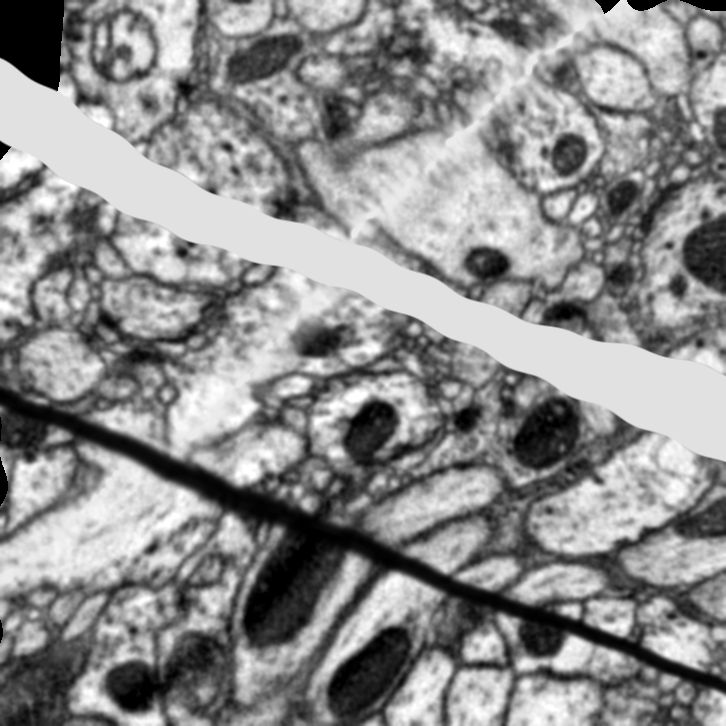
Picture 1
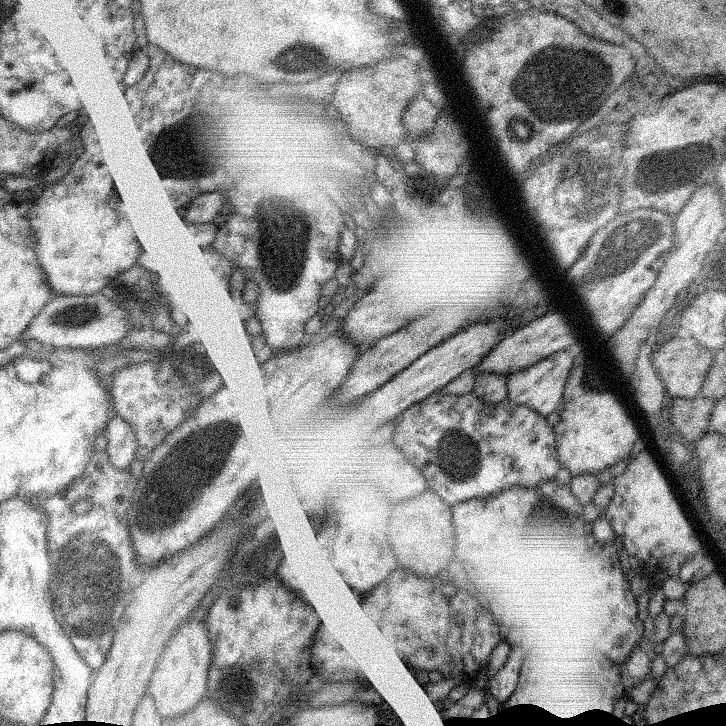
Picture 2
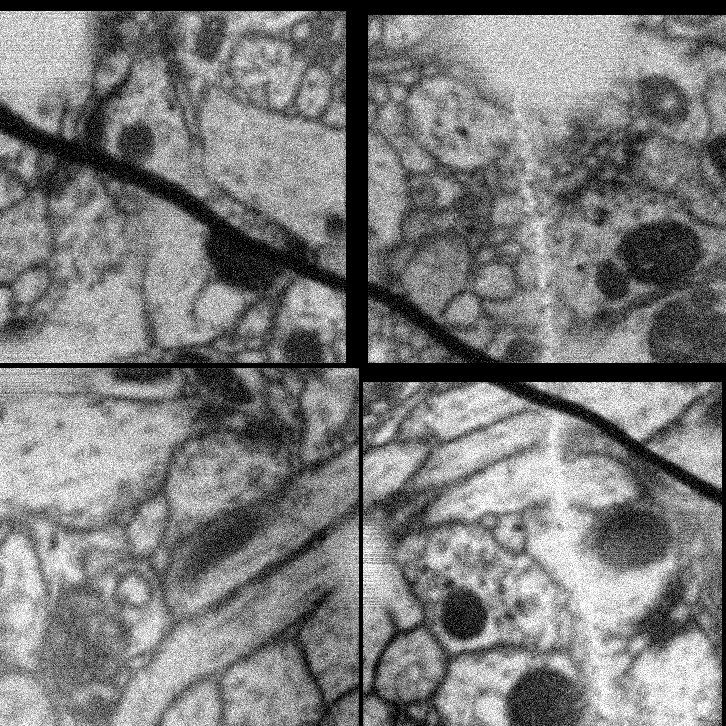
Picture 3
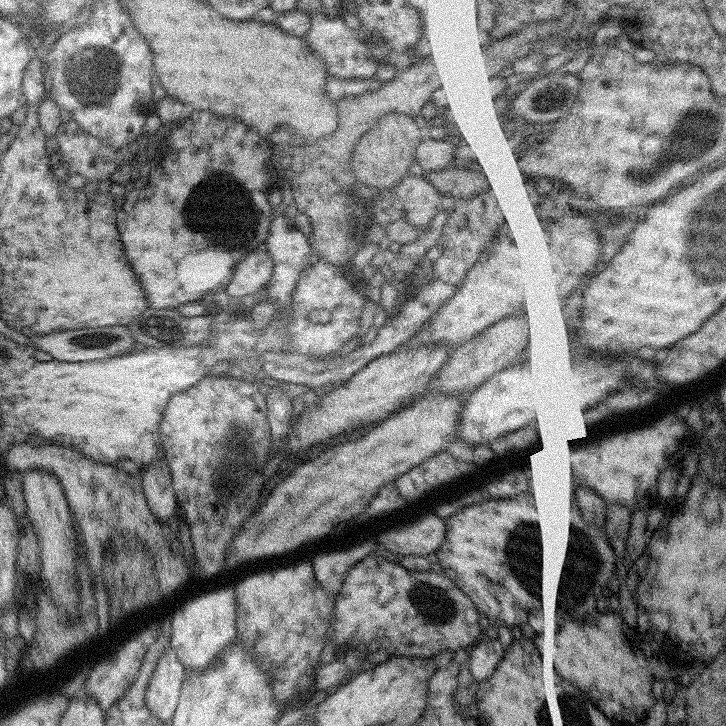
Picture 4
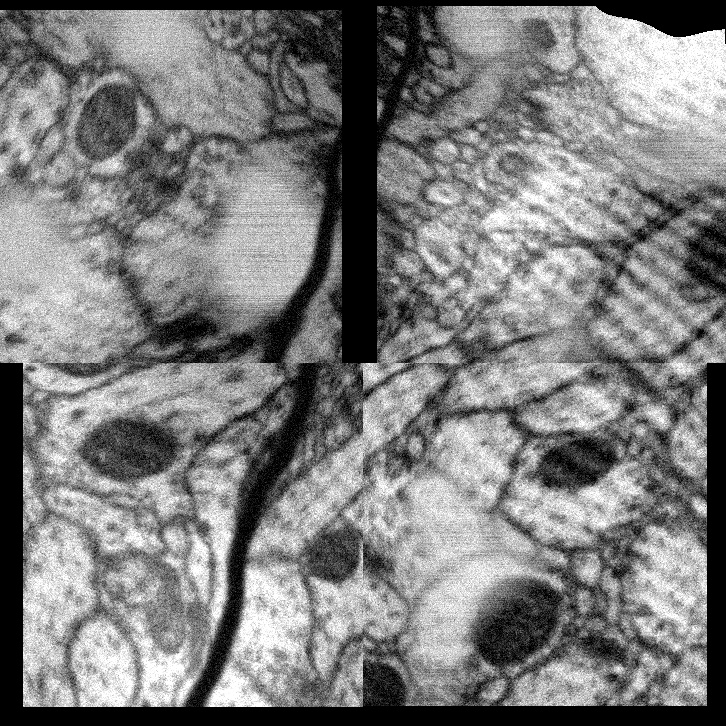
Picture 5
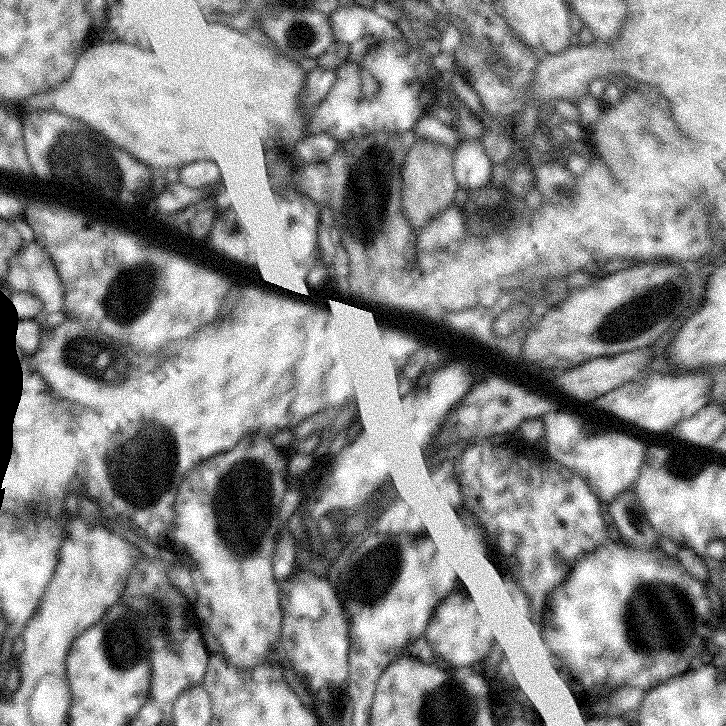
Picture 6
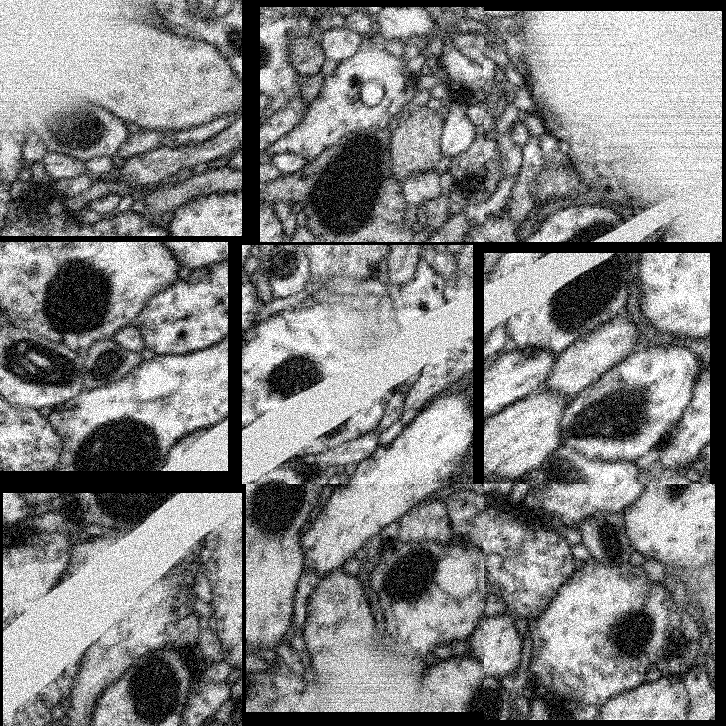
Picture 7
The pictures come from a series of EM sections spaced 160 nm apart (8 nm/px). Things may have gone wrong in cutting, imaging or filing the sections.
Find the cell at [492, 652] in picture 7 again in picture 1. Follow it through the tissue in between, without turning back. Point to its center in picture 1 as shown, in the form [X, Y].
[476, 701]

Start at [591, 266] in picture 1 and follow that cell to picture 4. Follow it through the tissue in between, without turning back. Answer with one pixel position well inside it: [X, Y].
[435, 154]

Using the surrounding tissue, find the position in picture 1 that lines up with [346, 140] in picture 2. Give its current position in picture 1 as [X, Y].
[462, 364]

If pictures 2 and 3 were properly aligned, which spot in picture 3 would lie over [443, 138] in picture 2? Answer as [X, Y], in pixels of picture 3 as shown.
[475, 331]

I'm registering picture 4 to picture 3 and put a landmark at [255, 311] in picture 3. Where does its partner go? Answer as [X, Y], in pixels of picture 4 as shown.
[234, 275]

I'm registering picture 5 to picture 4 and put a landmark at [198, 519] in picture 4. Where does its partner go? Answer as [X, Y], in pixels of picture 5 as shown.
[221, 542]

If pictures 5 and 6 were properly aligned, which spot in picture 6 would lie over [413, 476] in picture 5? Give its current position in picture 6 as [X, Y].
[536, 469]

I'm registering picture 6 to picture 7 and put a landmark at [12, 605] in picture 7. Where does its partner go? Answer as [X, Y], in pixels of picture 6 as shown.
[24, 584]

